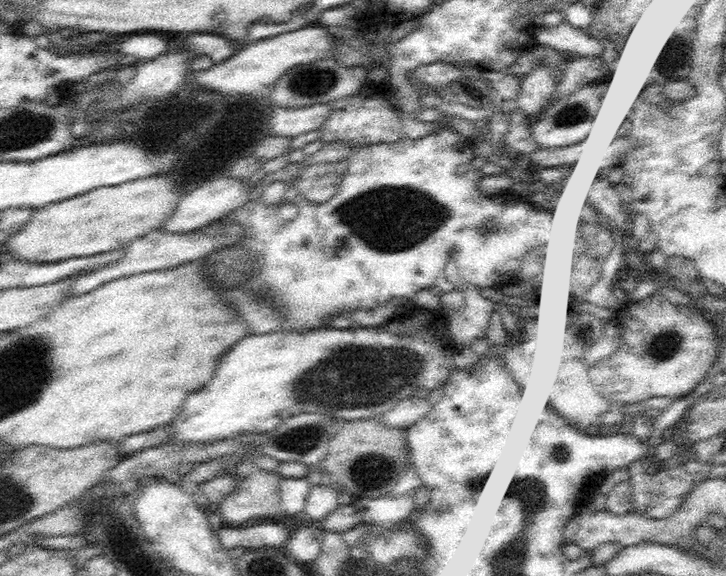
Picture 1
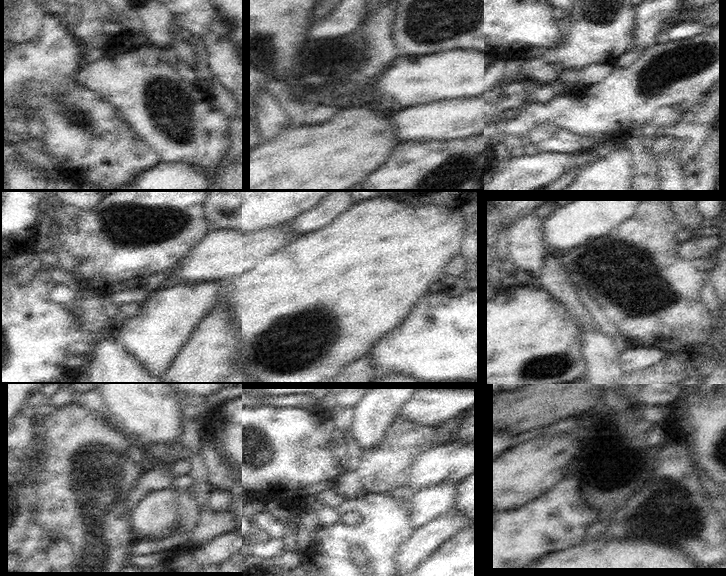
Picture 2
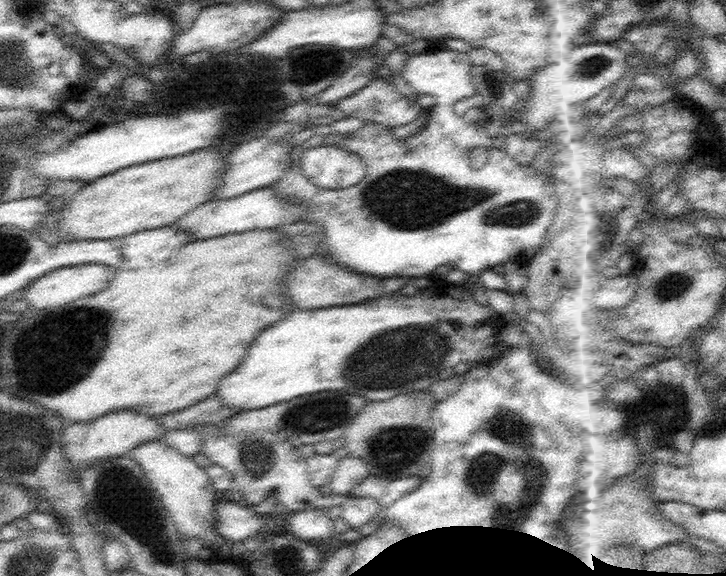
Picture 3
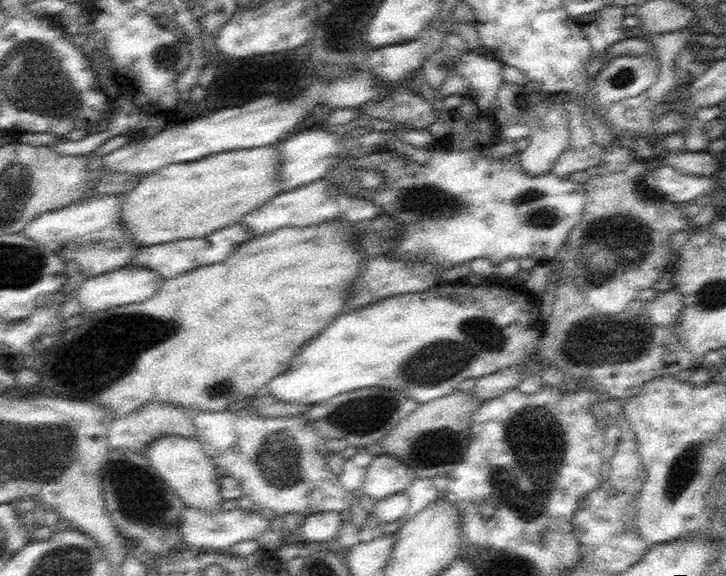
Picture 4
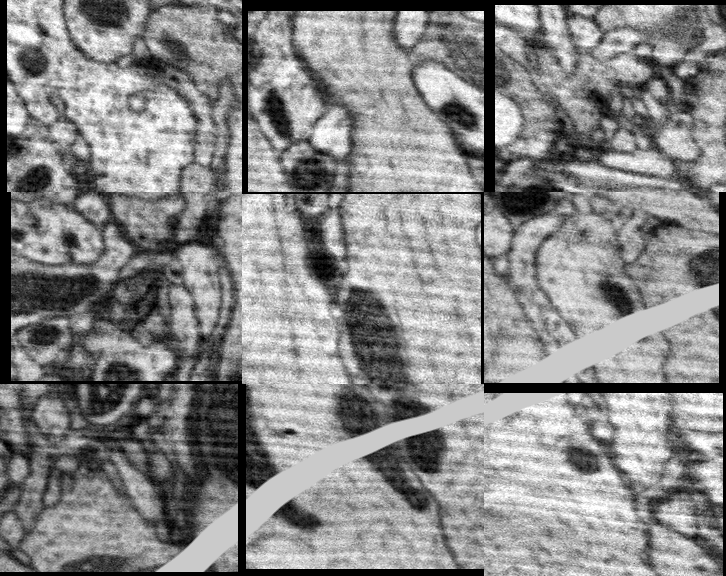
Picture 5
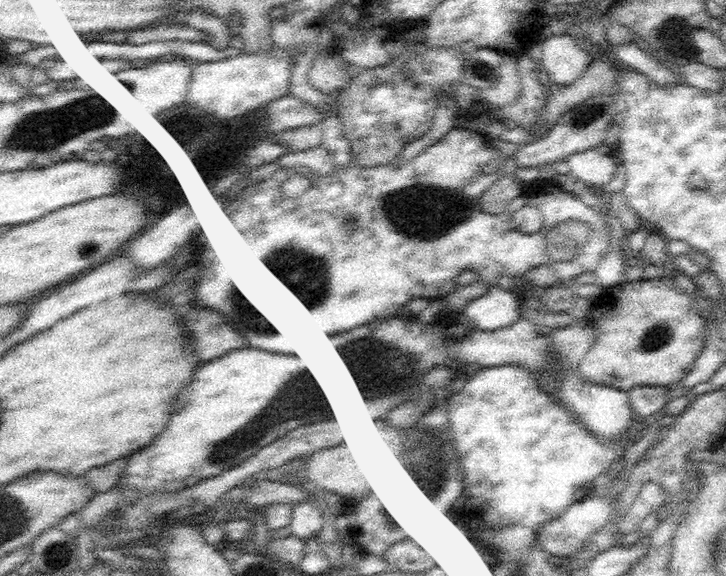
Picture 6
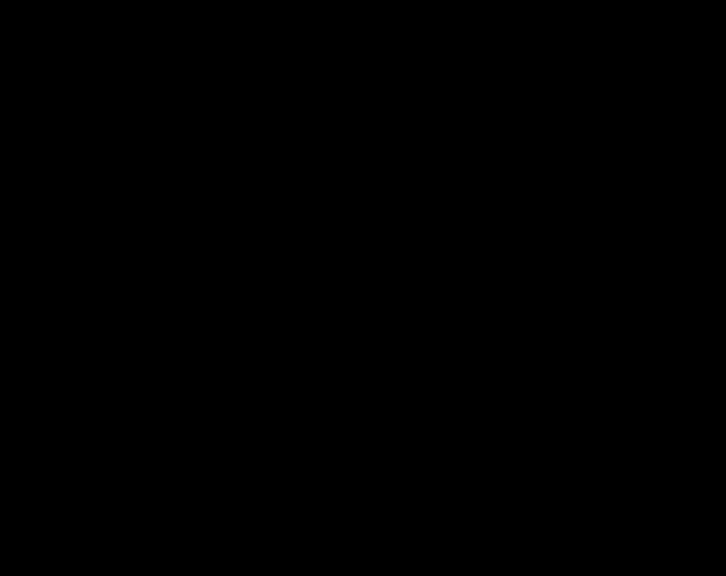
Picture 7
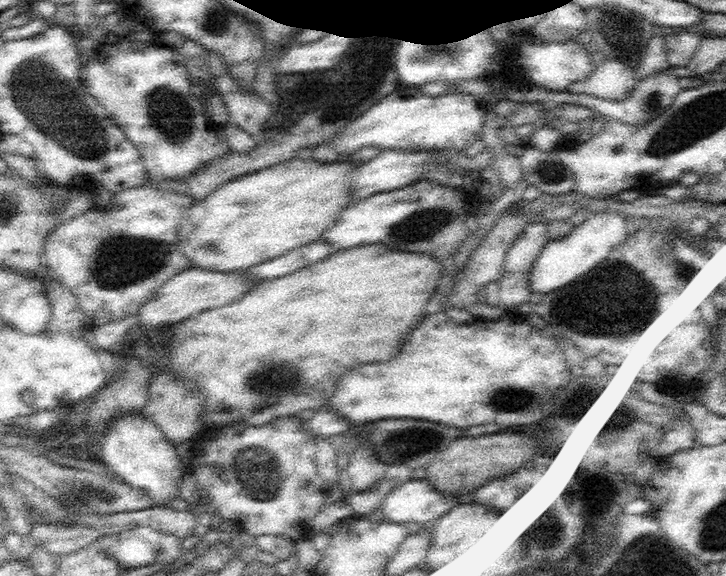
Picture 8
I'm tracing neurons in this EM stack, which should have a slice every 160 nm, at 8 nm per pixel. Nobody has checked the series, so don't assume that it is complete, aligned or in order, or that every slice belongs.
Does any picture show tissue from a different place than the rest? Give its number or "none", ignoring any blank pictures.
5

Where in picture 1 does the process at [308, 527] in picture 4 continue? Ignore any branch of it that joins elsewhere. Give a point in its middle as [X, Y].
[306, 544]

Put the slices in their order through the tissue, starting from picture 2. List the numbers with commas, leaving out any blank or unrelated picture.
2, 8, 4, 3, 1, 6

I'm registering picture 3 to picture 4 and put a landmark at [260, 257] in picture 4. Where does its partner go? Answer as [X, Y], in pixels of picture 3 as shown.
[237, 248]

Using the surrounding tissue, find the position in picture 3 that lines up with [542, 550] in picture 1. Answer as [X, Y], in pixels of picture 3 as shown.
[545, 520]

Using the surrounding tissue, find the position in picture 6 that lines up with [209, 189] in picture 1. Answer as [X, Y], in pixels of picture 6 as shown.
[226, 184]

